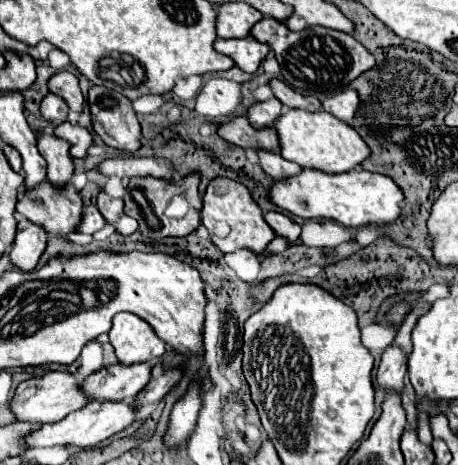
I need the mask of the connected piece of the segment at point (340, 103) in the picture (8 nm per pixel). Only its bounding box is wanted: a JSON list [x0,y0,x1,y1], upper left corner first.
[322,89,360,121]

